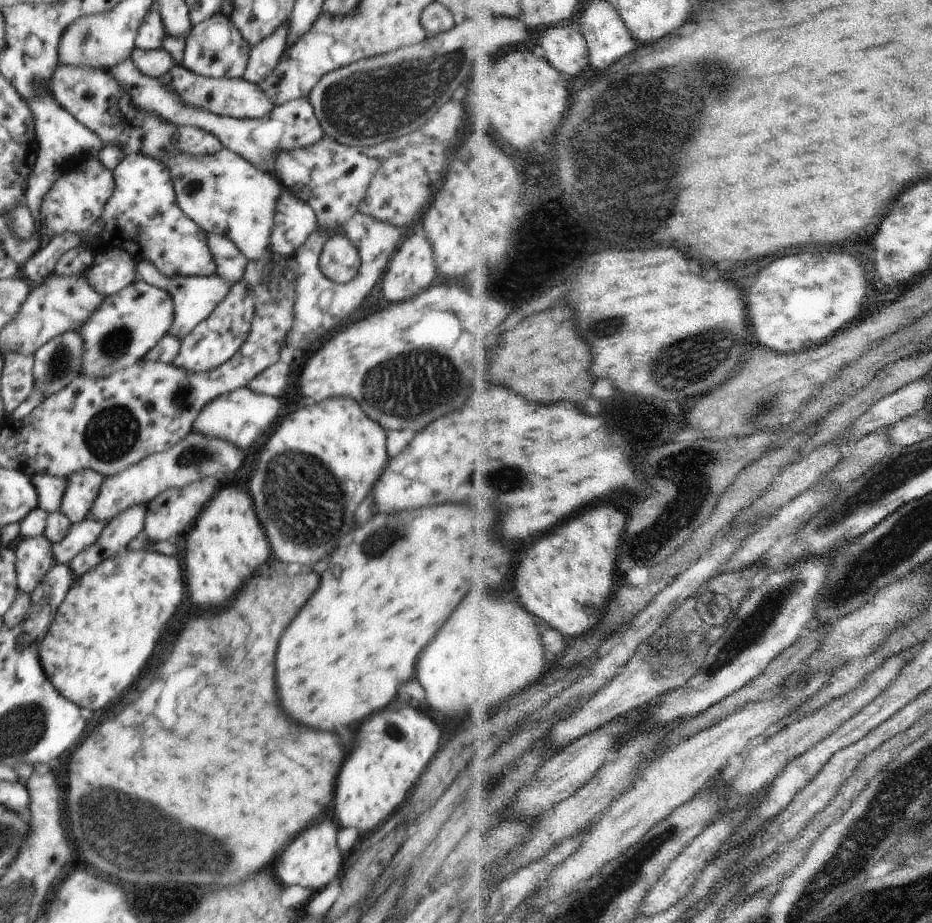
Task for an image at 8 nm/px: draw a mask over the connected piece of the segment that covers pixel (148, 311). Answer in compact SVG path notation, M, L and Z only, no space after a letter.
M134 281L120 292L106 296L92 318L77 330L84 342L80 372L86 376L106 378L116 370L134 366L167 334L174 315L172 296L144 281Z

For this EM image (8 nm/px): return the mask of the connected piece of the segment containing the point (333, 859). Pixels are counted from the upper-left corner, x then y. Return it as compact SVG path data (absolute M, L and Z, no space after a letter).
M322 820L306 828L280 856L276 866L276 878L285 888L290 886L304 886L313 894L328 886L341 872L346 856L338 850L336 844L336 826L330 820Z

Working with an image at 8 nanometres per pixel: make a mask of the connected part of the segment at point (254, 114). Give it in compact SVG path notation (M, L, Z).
M174 65L170 68L170 72L166 72L164 76L158 77L158 80L166 88L177 90L184 106L196 106L198 110L206 110L206 112L212 112L216 116L235 119L258 119L266 116L266 114L270 114L270 110L275 107L270 102L270 98L266 98L266 94L258 88L258 85L252 84L244 80L244 78L203 77L190 72L183 65Z

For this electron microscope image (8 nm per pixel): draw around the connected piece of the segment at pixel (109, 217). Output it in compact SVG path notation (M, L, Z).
M129 154L112 171L112 174L114 175L115 188L104 207L102 216L92 226L89 226L86 232L81 232L86 243L93 243L89 247L96 252L109 248L107 242L114 242L112 248L128 251L136 260L152 262L162 274L166 274L170 278L176 278L179 275L210 276L212 272L215 272L216 265L212 260L206 240L207 232L202 230L198 224L194 224L194 221L190 220L178 208L174 184L170 180L170 174L164 168L164 164L160 164L160 160L156 162L148 154Z

